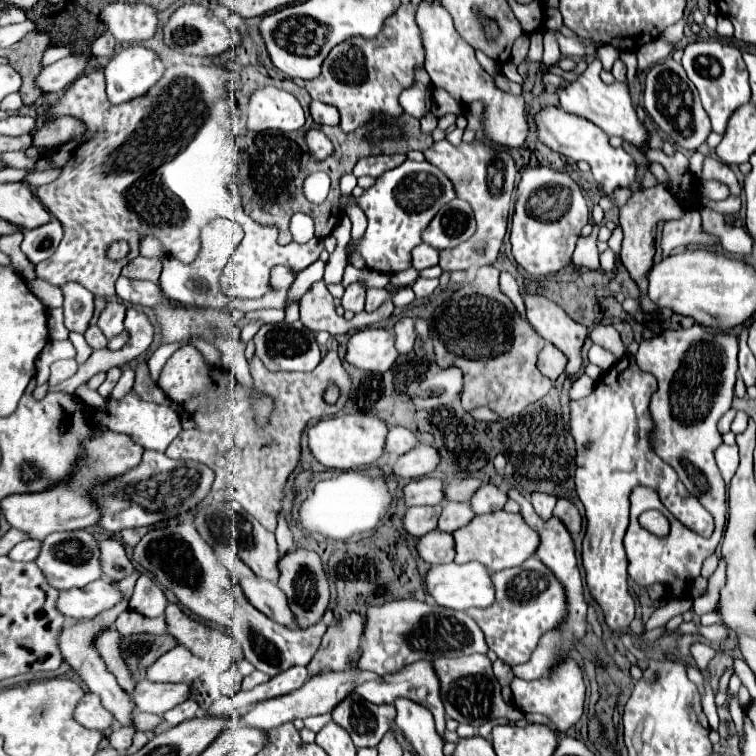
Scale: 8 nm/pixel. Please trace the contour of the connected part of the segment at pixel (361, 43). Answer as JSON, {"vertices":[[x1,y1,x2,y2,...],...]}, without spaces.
{"vertices":[[401,4,393,18,385,22,381,34,373,40,349,38,341,46,335,46,323,62,323,72,315,80,295,80,303,86,313,100,325,102,339,110,339,126,343,132,357,130,371,118,373,112,385,112,399,116,403,110,397,102,401,90,413,84,413,68,423,62,421,36,415,26,415,6]]}

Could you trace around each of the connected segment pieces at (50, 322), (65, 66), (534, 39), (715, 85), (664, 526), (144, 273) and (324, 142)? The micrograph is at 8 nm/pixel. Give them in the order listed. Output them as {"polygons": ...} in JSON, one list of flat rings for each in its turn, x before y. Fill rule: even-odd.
{"polygons":[[[61,308,49,310,49,316,47,316,47,328,49,328,49,334,51,334,53,340,67,340,69,330,67,330,65,324,63,324,63,310,61,310]],[[73,54,51,66,45,66,43,72,37,76,37,86,43,92,59,92,73,84,81,74,85,74,89,60,91,54]],[[534,32,530,35,530,47,527,60,541,62,543,55,543,34]],[[699,40,683,50,683,68,689,76,689,80,695,84,699,90,701,102,705,112,711,118,713,132,725,134,729,116,743,104,751,100,751,90,749,90,749,74,745,70,745,62,741,58,741,52,735,46,727,46,715,40]],[[647,510,639,516,639,522,643,528,647,528,649,532,657,534,657,536,665,536,669,532,669,522,667,518,659,512,659,510]],[[137,256,135,260,131,260,123,272,123,276,129,278,139,278,139,280,151,280,157,282,159,274,161,274,161,260,149,260,149,258,141,258]],[[317,128,309,130,305,138,307,138,307,146,309,146,309,150,313,152,313,156,315,156,317,160,323,160,323,158,327,158,327,156,333,152,333,144,331,144,331,140,329,140,323,132,319,132]]]}

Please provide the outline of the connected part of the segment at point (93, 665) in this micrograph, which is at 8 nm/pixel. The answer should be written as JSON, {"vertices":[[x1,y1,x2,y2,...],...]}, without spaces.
{"vertices":[[139,572,133,574,133,578,125,578,121,580,117,586,119,590,125,594,125,602,121,602,121,606,115,606,113,610,107,610,105,614,99,614,97,618,93,620,85,620,85,622,77,622,77,624,69,624,63,628,61,632,61,638,59,638,59,646,61,646,61,654,63,654,63,660,67,664,71,664,71,668,81,676,81,680,85,682,85,686,93,692,93,694,99,694,101,700,103,700,103,706,115,714,115,720,123,726,131,726,131,714,133,714,133,704,129,700,129,696,125,696,125,692,117,686,113,674,109,674,105,670,105,664,101,662,101,658,97,658,97,652,93,650,93,634,97,634,97,630,101,630,101,626,111,626,115,622,115,618,127,610,127,596,133,594,133,586,135,586,135,580,137,580]]}

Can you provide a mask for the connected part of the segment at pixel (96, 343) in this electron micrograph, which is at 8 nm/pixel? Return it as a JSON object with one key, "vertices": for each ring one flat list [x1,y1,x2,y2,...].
{"vertices":[[89,326,87,330,85,330,85,340,87,340,87,344,93,348,93,350,101,350,102,348,107,348,107,338,105,334,97,328,97,326]]}

